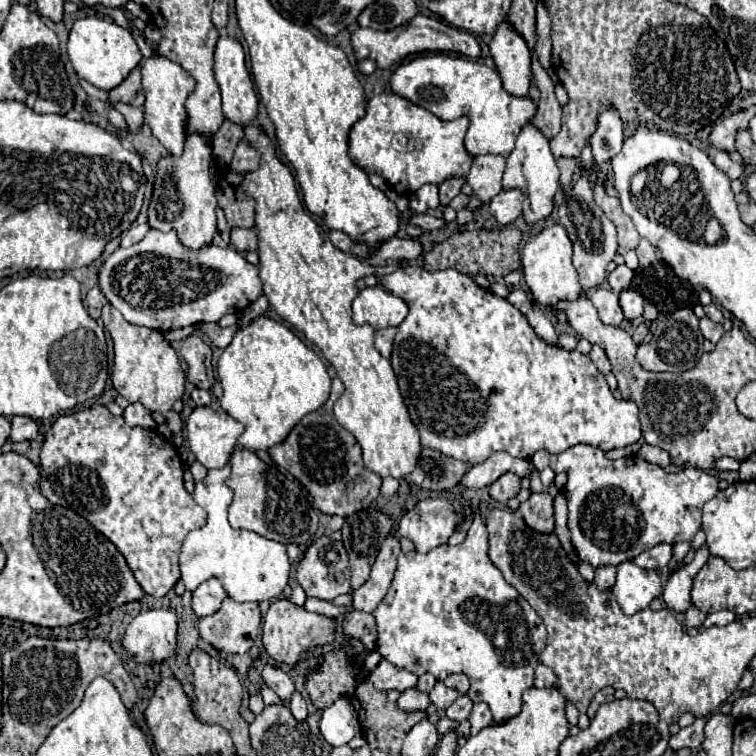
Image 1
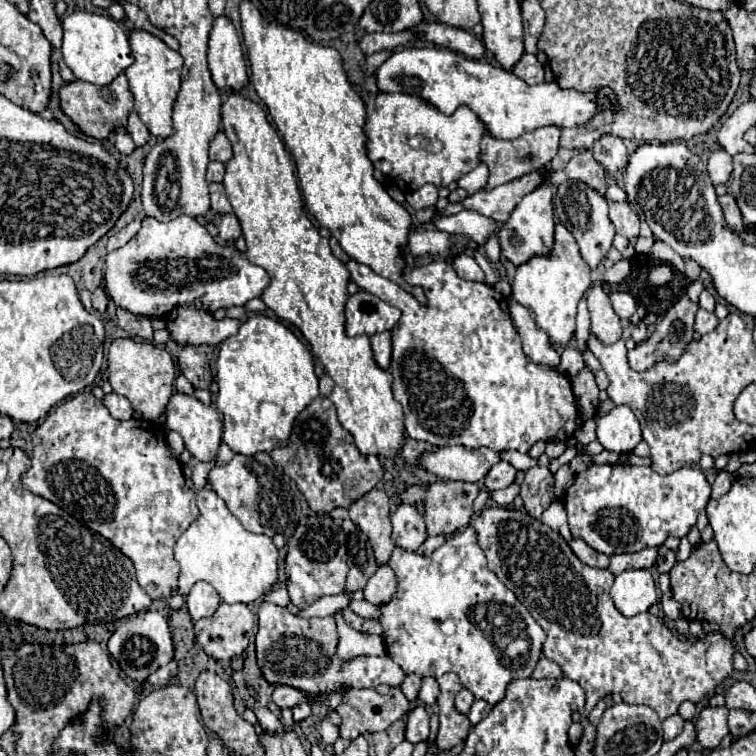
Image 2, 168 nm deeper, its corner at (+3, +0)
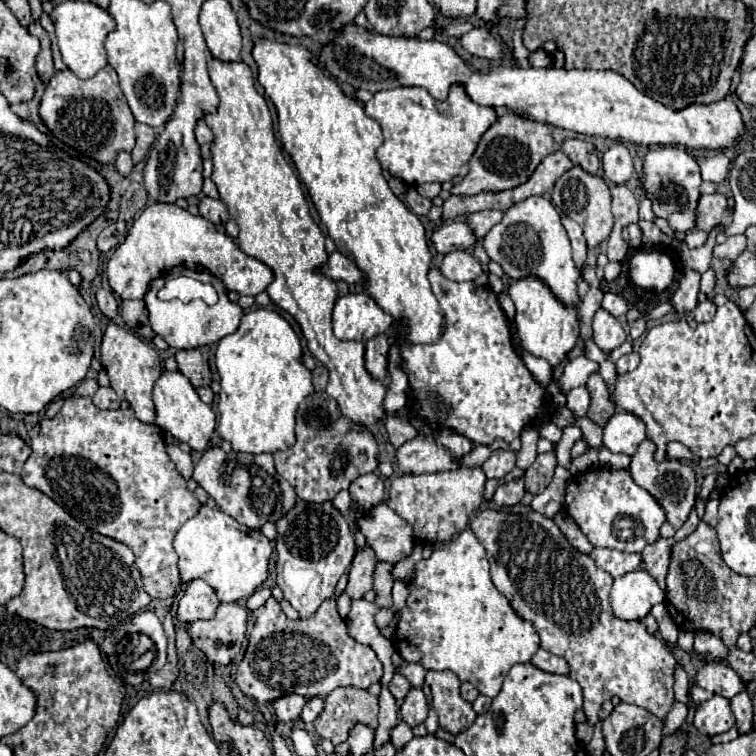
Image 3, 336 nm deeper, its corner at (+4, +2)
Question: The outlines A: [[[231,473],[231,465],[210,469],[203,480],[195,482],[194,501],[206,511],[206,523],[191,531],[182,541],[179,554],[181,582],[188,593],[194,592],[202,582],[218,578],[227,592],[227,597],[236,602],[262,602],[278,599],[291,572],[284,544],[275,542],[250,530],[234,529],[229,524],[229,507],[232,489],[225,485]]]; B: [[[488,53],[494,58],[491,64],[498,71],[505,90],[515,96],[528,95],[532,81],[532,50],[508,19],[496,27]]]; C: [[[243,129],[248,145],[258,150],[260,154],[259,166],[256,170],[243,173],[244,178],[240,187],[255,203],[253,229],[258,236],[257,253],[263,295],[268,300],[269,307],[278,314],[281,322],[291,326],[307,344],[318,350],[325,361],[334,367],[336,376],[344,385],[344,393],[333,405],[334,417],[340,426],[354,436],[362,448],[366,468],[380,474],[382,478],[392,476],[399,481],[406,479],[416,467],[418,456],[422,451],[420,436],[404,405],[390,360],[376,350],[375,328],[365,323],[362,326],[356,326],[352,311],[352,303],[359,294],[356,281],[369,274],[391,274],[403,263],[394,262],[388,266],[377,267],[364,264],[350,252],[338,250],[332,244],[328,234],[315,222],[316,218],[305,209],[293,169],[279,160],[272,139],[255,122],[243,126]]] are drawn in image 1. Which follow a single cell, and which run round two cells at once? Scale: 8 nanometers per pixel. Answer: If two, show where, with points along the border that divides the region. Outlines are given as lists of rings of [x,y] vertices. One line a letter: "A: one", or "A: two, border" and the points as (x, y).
A: one
B: one
C: one

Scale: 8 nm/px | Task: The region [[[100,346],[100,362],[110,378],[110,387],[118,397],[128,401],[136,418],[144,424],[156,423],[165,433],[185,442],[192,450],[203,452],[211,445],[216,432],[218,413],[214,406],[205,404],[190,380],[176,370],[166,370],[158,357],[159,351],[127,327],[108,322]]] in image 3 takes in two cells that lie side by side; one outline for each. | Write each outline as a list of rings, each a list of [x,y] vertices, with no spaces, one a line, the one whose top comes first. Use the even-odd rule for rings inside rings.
[[[108,322],[104,326],[104,335],[100,346],[100,362],[110,378],[110,387],[115,390],[118,397],[128,401],[136,418],[144,424],[155,423],[156,412],[152,400],[153,386],[162,373],[163,363],[158,357],[159,351],[134,331],[127,327]]]
[[[162,369],[160,377],[153,386],[152,400],[156,412],[155,423],[162,428],[162,431],[172,434],[177,443],[189,444],[192,450],[200,452],[207,450],[217,429],[218,413],[214,406],[202,402],[197,389],[182,372]]]

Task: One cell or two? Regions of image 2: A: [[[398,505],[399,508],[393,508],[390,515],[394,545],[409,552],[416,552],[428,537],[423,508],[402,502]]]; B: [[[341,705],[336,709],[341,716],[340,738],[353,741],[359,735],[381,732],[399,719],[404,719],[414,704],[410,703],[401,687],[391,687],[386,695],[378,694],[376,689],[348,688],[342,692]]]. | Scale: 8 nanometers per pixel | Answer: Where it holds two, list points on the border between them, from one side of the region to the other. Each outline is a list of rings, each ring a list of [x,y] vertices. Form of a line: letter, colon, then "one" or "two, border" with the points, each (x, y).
A: one
B: one

